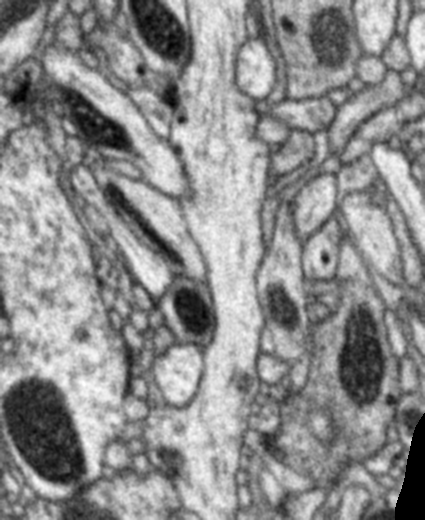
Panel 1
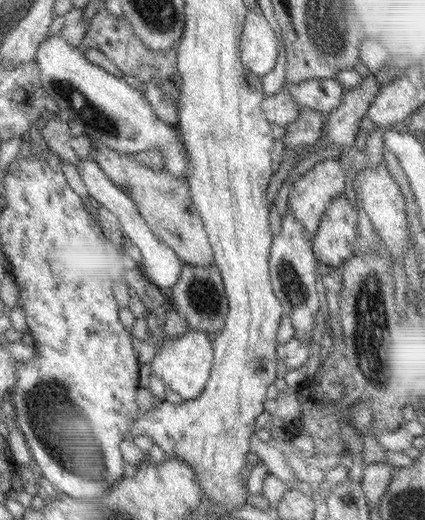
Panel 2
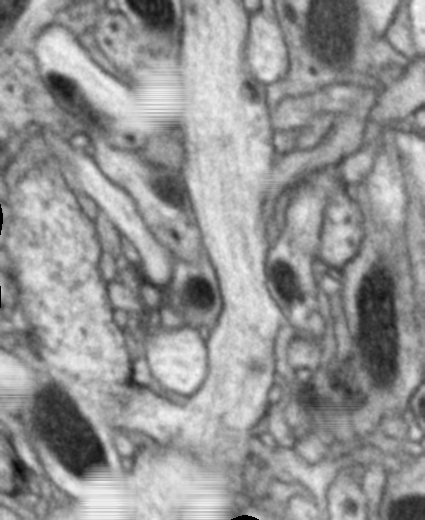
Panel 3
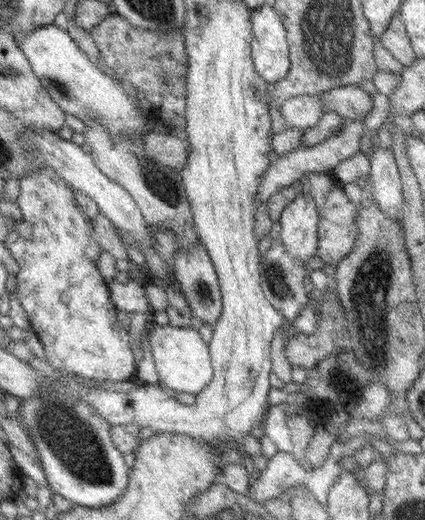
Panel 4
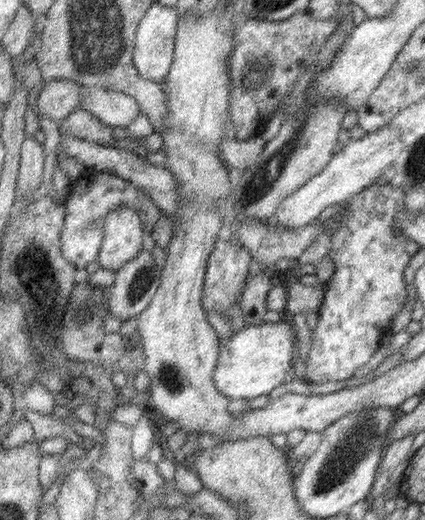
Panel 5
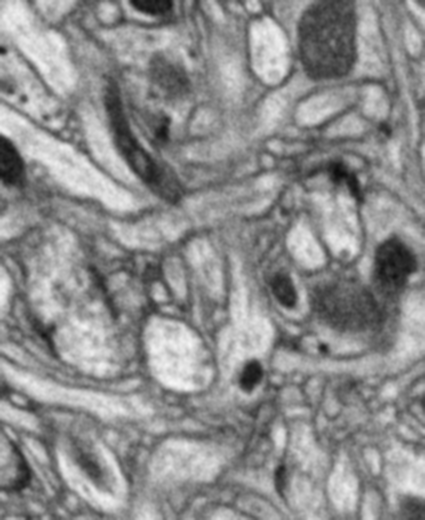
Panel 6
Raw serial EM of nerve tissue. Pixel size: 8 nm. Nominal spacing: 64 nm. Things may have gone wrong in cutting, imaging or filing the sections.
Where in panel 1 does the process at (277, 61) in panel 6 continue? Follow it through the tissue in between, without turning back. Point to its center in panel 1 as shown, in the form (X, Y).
(255, 65)

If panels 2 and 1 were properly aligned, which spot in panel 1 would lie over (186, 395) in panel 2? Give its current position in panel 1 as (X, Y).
(174, 401)

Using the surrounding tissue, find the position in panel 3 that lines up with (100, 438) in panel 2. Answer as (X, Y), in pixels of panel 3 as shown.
(98, 435)

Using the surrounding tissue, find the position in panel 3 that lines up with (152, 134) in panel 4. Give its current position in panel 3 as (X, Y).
(154, 134)

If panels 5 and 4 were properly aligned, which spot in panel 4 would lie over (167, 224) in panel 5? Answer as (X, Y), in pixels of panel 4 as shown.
(255, 224)

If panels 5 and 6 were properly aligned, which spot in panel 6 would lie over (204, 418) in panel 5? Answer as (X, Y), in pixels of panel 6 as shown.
(218, 413)

